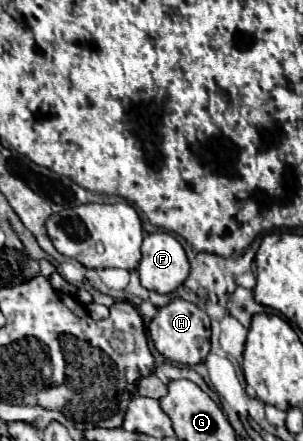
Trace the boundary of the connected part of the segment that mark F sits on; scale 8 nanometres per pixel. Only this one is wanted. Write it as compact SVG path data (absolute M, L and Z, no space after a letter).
M156 232L148 234L142 242L138 274L144 288L158 294L170 294L186 282L190 262L182 244L172 234Z

